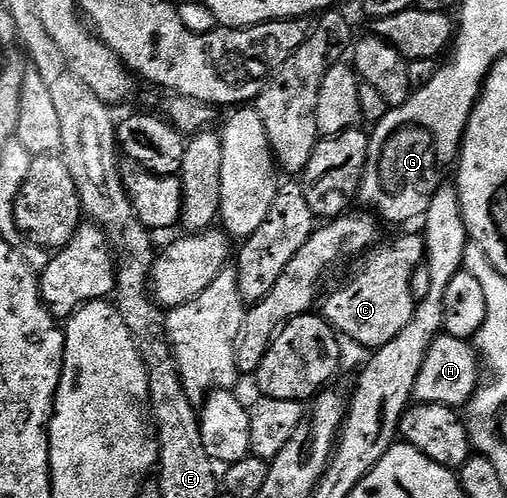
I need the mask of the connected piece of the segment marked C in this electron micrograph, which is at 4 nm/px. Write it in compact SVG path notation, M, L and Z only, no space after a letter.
M420 233L404 235L385 247L377 246L363 260L364 268L341 291L332 291L325 299L323 296L324 318L345 340L353 339L367 349L394 341L394 337L398 337L398 333L410 325L410 317L418 302L412 295L414 269L418 269L425 259L424 236Z

